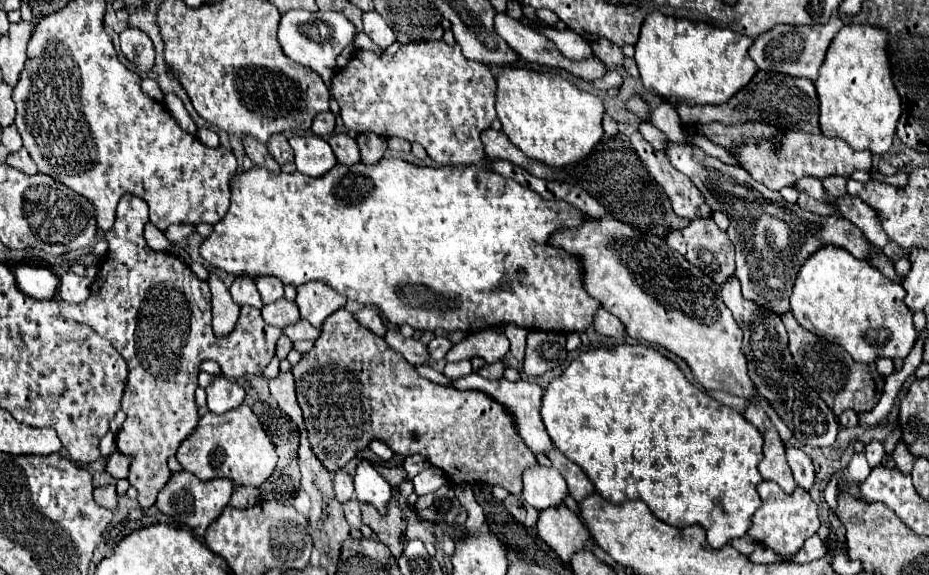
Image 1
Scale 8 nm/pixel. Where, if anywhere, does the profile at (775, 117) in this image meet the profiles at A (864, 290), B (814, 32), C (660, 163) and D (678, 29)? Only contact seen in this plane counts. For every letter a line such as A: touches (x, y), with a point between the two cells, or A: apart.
A: apart
B: touches (786, 74)
C: apart
D: touches (743, 87)

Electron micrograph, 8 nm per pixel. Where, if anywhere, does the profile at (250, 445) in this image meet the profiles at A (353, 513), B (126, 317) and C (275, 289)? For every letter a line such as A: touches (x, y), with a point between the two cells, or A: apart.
A: apart
B: touches (187, 437)
C: apart

